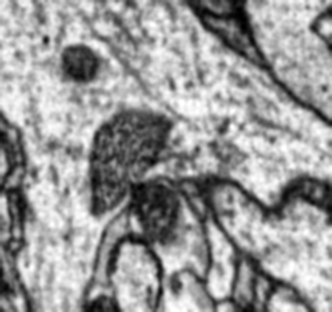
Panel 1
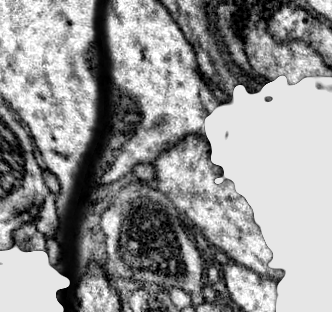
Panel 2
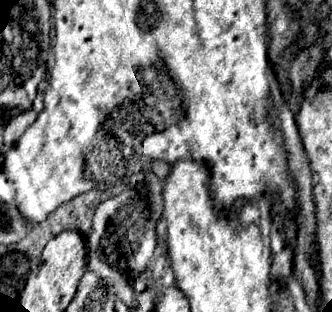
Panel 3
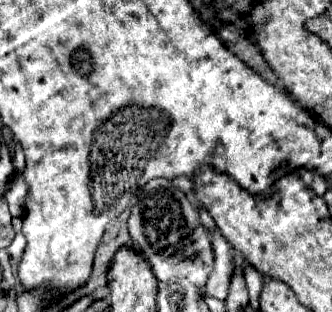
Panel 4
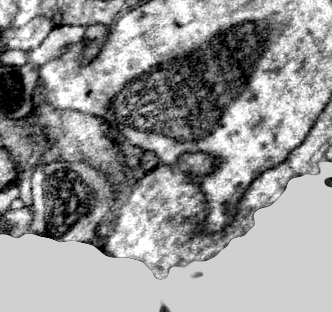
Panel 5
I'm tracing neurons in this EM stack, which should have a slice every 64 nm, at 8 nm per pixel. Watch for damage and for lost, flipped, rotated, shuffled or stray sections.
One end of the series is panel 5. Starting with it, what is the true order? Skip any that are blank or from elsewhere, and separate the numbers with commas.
5, 2, 3, 4, 1

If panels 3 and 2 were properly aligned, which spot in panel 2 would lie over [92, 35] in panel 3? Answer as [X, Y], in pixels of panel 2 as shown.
[41, 88]

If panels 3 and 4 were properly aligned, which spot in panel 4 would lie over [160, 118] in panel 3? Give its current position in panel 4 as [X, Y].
[149, 138]

